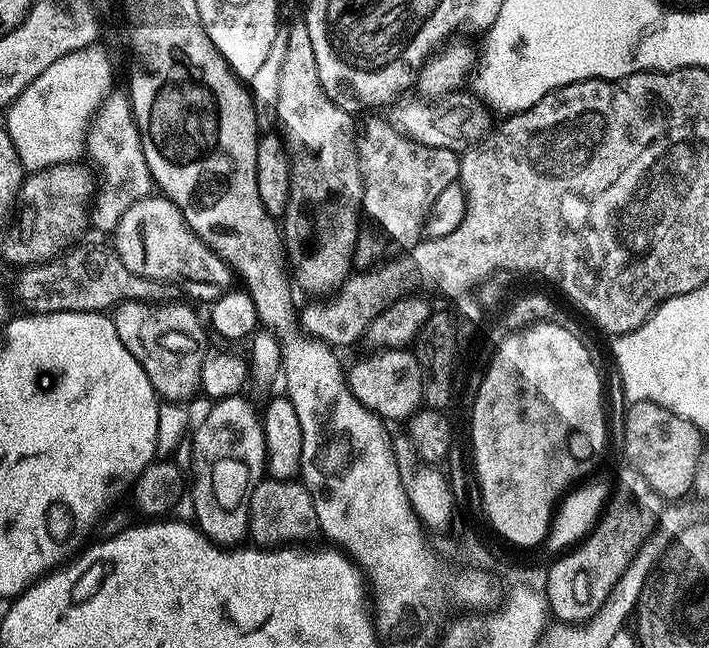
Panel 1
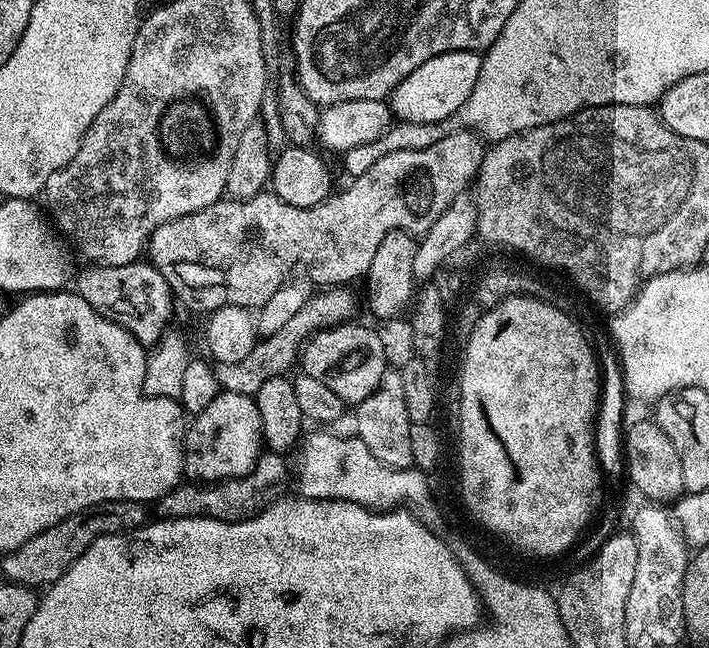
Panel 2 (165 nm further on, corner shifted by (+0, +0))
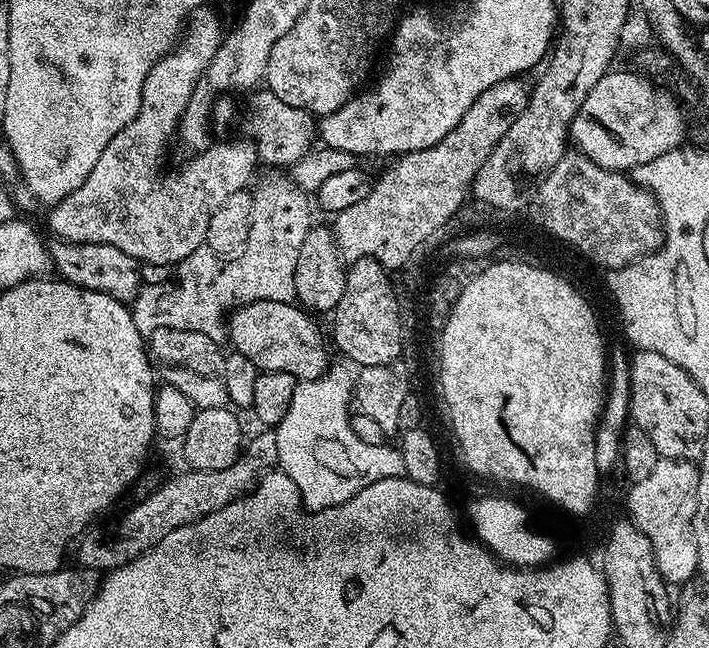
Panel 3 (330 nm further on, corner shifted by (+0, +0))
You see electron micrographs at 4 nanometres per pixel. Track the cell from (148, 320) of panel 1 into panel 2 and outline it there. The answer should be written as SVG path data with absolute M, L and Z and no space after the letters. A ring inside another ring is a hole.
M135 262L126 265L96 264L90 267L89 272L80 276L78 294L98 314L105 316L110 322L122 326L139 344L155 346L160 343L165 333L169 331L168 319L172 316L172 300L174 293L172 287L162 278L162 274L151 262Z

